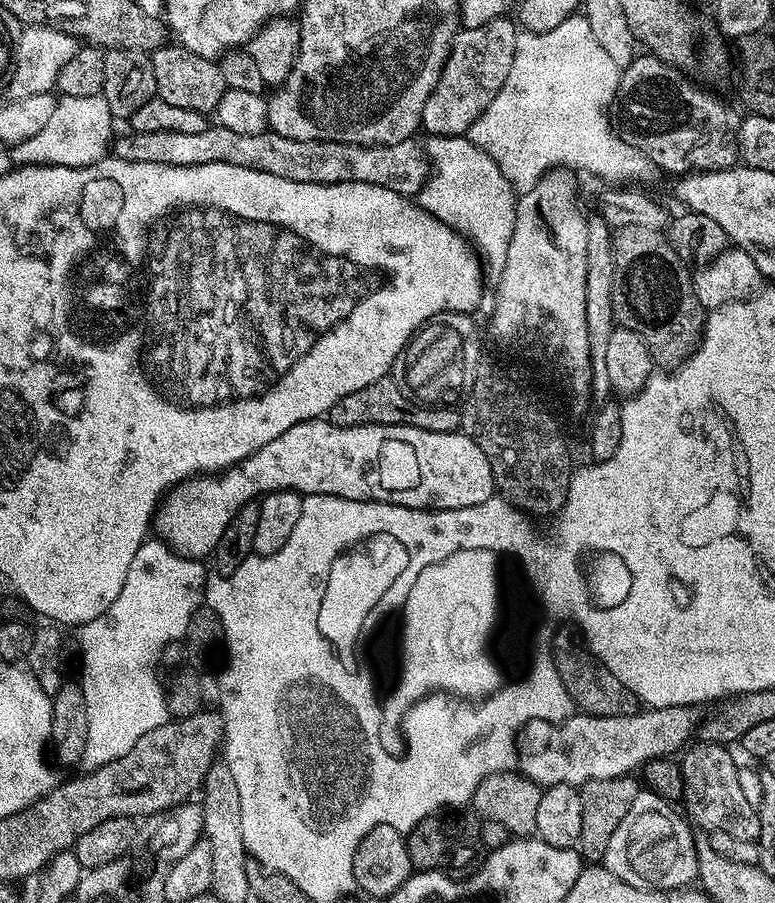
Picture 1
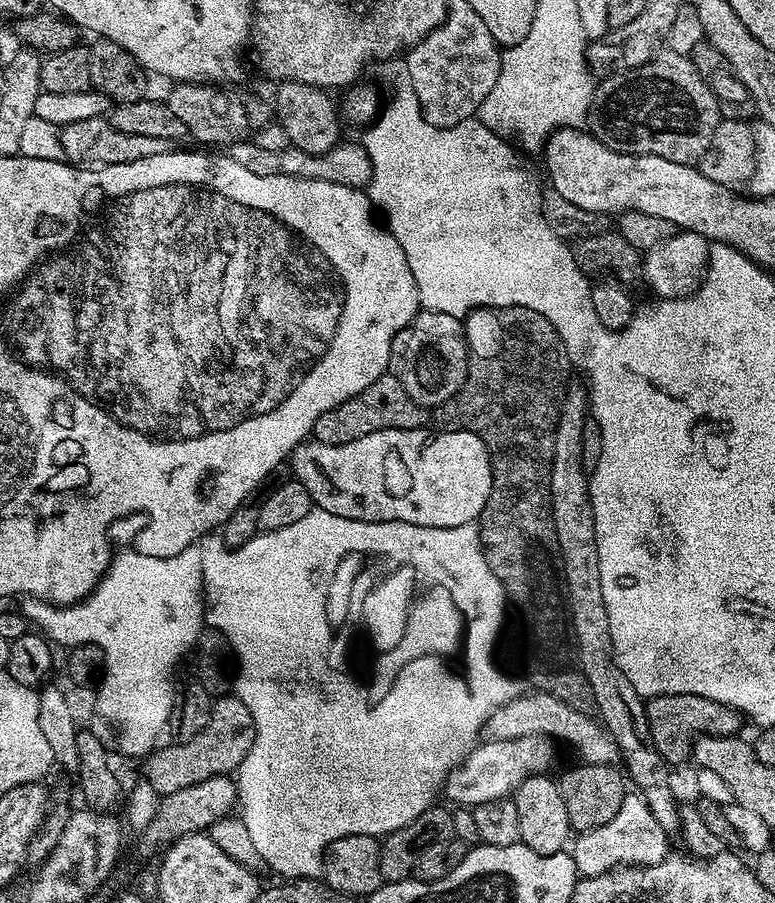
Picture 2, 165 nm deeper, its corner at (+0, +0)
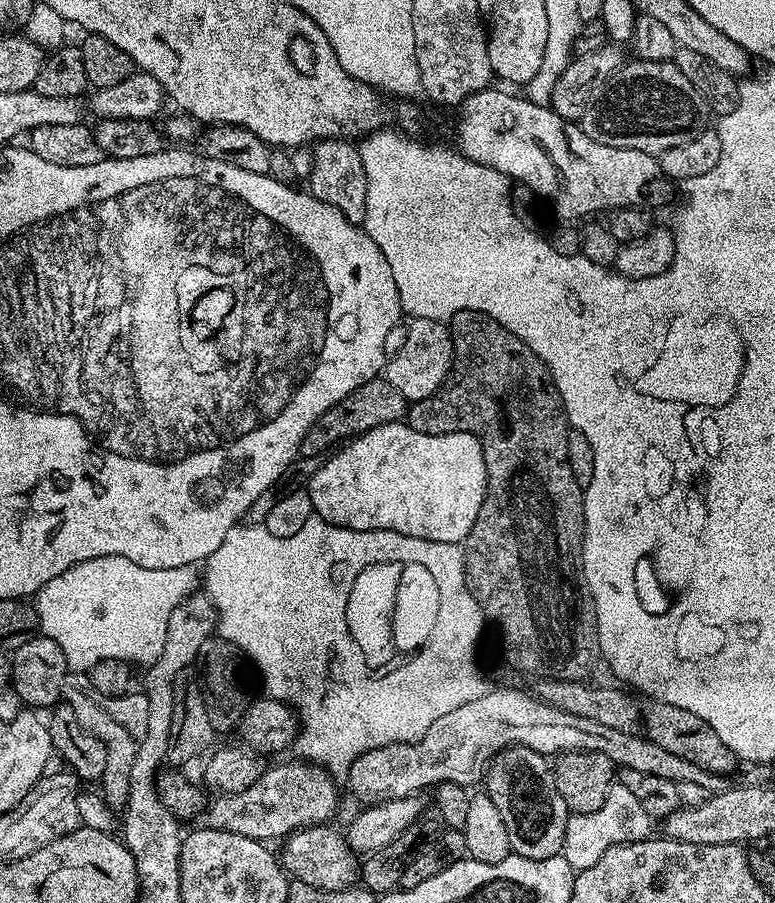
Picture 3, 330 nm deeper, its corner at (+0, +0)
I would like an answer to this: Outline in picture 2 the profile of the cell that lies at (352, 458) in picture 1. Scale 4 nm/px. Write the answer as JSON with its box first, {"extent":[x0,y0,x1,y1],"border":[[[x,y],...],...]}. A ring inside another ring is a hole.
{"extent":[290,428,492,528],"border":[[[424,428],[414,430],[378,430],[374,434],[366,434],[366,438],[358,438],[354,442],[346,442],[342,446],[326,446],[322,442],[309,439],[293,450],[290,457],[292,475],[302,486],[306,486],[306,494],[310,494],[313,505],[330,514],[338,514],[338,518],[350,518],[358,522],[410,522],[421,524],[431,528],[442,528],[447,526],[462,526],[479,521],[480,515],[484,513],[486,502],[490,498],[490,486],[492,485],[492,467],[486,446],[482,438],[475,431],[468,430],[436,430],[440,432],[428,432]]]}

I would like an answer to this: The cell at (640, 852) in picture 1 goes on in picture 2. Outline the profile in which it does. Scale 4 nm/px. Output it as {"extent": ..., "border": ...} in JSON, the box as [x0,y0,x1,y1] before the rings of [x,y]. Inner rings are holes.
{"extent":[570,795,669,877],"border":[[[625,795],[622,806],[618,806],[618,814],[614,814],[614,818],[606,826],[579,833],[575,837],[570,854],[581,877],[597,876],[611,868],[654,866],[669,856],[669,833],[665,832],[662,826],[658,826],[658,818],[654,818],[643,795],[635,795]]]}

